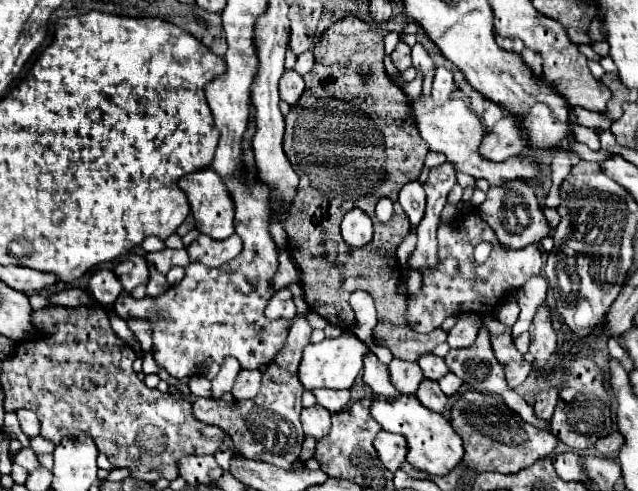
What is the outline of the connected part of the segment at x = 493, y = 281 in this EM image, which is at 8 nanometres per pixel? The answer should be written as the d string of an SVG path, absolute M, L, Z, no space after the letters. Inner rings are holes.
M462 212L452 222L440 222L438 226L438 264L434 268L420 270L422 274L422 290L418 294L408 296L408 326L418 330L420 334L428 334L442 326L448 316L474 312L482 318L482 326L488 330L492 338L492 350L496 360L502 364L506 380L512 388L520 386L532 372L532 364L524 360L524 356L516 350L512 342L512 328L496 322L492 318L492 310L504 302L504 298L518 290L530 276L540 274L542 270L542 248L526 246L522 250L508 250L496 242L496 234L490 226L480 218L478 212ZM480 242L490 242L492 252L486 262L474 260L474 248Z

